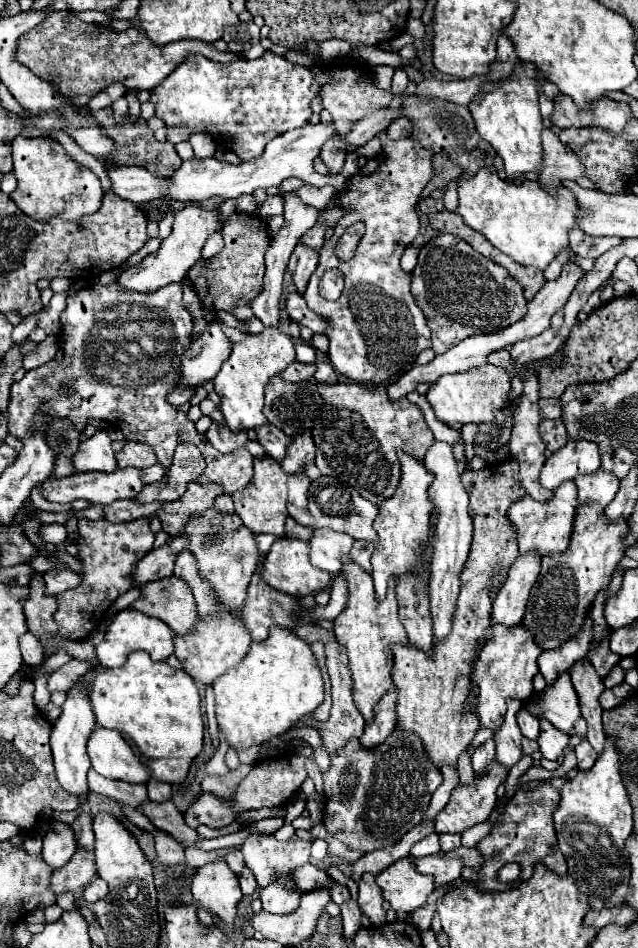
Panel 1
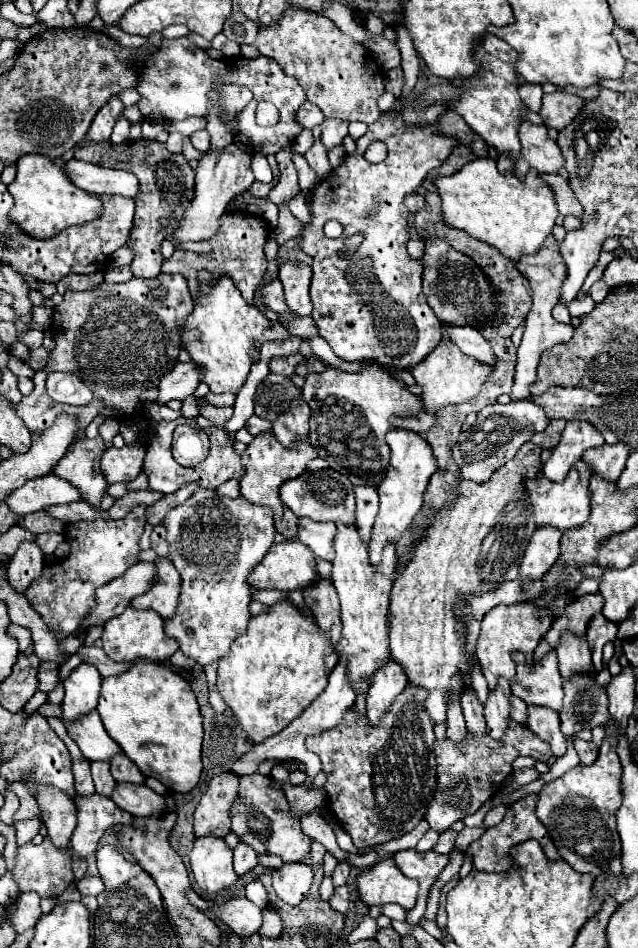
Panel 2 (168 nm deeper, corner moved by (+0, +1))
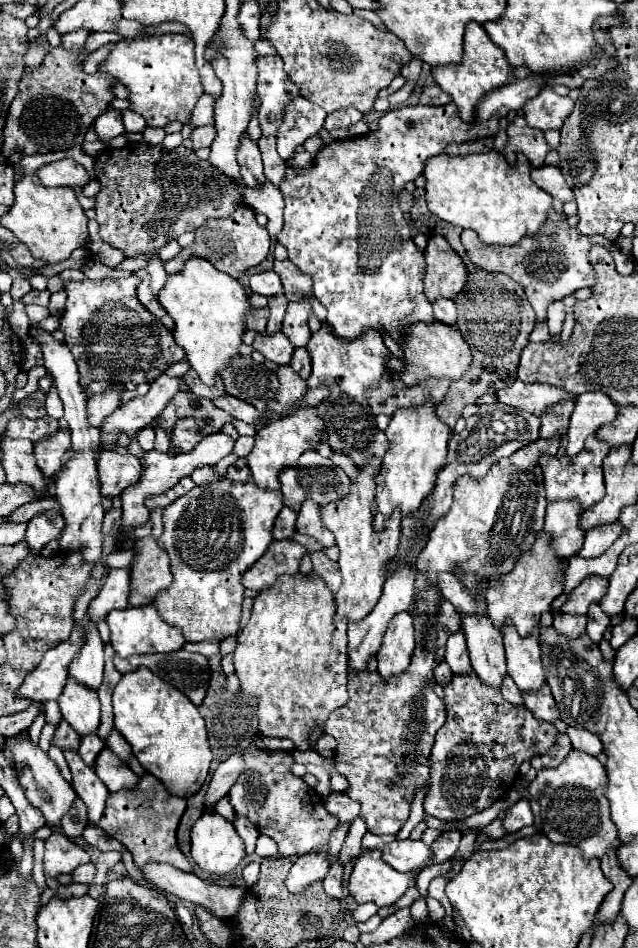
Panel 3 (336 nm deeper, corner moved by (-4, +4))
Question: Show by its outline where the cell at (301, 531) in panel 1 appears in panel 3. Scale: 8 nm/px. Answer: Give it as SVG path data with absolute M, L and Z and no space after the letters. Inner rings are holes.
M283 507L273 527L273 539L291 539L295 533L295 517L297 513L293 513L289 507Z

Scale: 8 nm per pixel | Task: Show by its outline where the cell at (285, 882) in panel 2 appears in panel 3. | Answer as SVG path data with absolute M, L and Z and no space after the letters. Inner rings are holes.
M325 851L303 855L293 863L285 879L285 885L291 893L301 893L309 883L321 881L327 875L327 871L329 871L329 857Z

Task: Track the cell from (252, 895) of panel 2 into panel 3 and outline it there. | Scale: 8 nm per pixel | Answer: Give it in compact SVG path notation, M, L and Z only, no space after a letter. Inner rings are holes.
M247 863L245 867L243 867L243 879L247 881L247 885L251 887L255 881L257 881L257 877L259 877L259 863Z

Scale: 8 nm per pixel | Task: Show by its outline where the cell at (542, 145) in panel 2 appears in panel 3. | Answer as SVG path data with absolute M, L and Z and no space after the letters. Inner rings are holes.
M523 117L513 119L507 127L507 145L503 155L510 165L515 164L517 151L527 155L532 167L541 167L545 163L545 155L549 153L543 131L529 127Z

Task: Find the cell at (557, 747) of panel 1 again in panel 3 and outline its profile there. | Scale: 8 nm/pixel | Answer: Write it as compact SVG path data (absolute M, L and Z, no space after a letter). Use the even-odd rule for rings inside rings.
M543 685L539 691L523 693L523 701L533 711L535 717L539 717L543 721L559 719L559 709L555 707L555 699L553 699L553 695L551 695L547 685Z

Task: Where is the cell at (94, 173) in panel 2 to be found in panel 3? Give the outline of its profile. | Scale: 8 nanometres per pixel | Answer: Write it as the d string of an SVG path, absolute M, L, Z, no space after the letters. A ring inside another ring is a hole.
M61 159L39 167L37 177L45 187L73 187L87 183L87 171L73 159Z

